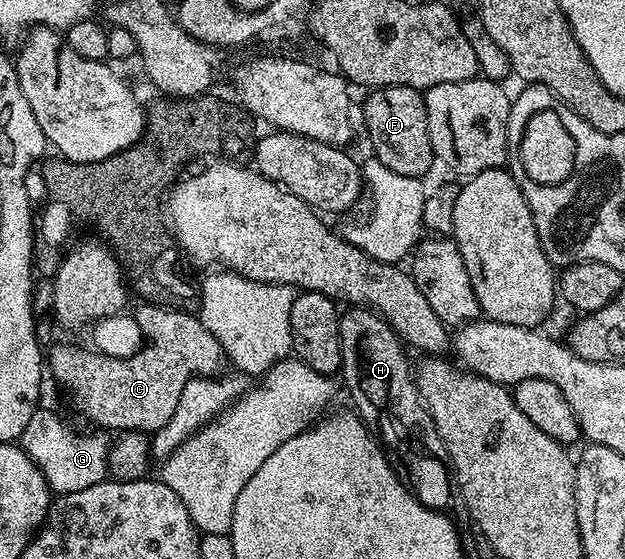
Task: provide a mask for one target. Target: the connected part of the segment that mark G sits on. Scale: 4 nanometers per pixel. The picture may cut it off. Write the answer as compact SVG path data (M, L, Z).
M37 408L34 416L30 416L26 428L22 428L18 445L26 452L26 456L30 456L30 460L40 469L42 476L48 479L49 491L56 496L82 492L82 488L90 488L94 484L105 481L110 474L109 435L104 432L79 434L78 431L71 430L54 411L44 409Z

